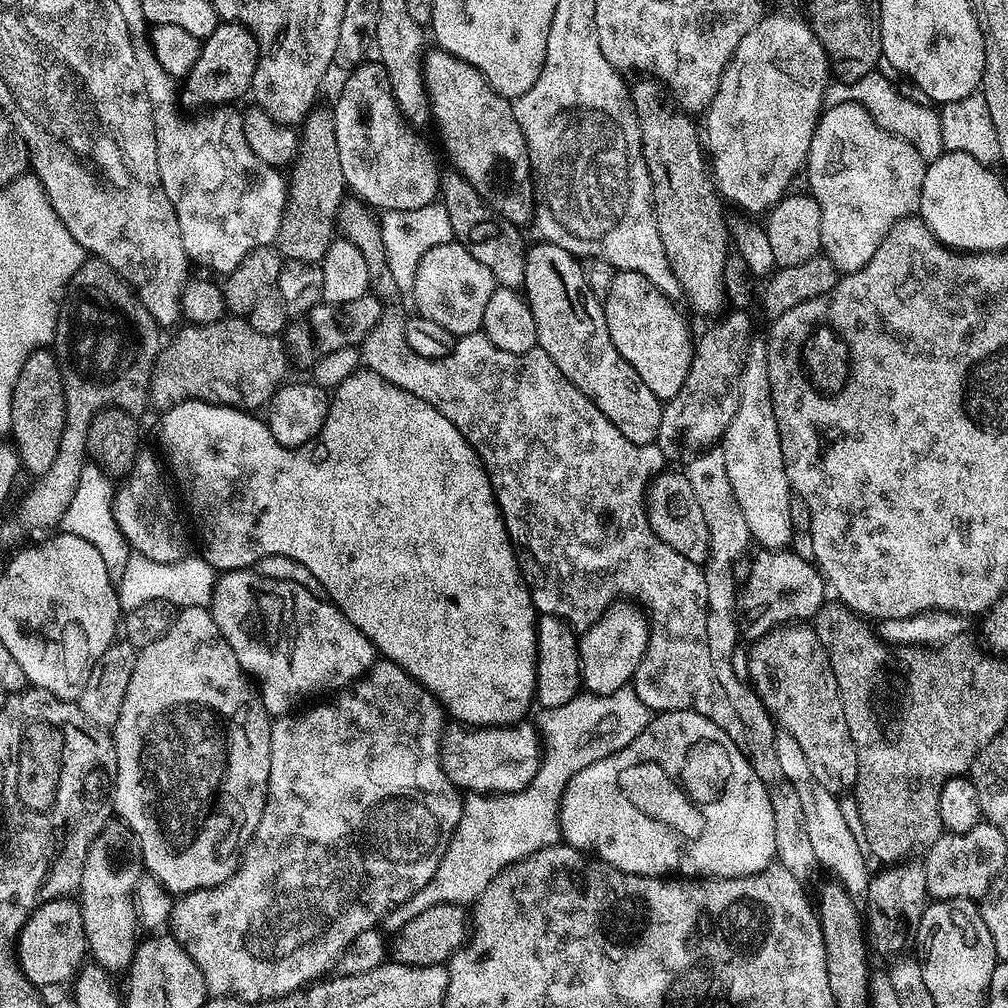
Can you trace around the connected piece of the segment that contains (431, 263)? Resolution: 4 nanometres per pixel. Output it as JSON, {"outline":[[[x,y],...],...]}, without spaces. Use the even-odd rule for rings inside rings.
{"outline":[[[453,242],[434,246],[434,250],[422,254],[410,299],[416,303],[415,311],[419,315],[430,318],[430,322],[438,322],[438,326],[446,326],[450,334],[463,338],[483,329],[486,302],[490,302],[490,294],[494,294],[497,286],[490,270],[486,270],[470,250]]]}

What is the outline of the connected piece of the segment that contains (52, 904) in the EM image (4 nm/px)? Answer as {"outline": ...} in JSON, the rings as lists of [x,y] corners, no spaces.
{"outline":[[[72,898],[49,899],[37,906],[32,917],[24,923],[18,941],[18,959],[32,984],[67,985],[85,963],[87,946],[79,903]]]}

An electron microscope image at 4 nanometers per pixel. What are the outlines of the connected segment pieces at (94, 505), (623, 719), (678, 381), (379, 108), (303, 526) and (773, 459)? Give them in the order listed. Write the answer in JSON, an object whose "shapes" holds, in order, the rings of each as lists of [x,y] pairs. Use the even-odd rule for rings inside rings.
{"shapes":[[[[85,463],[82,478],[78,478],[78,490],[74,490],[74,499],[66,508],[66,514],[62,514],[59,531],[69,532],[78,538],[86,538],[86,542],[90,542],[90,546],[94,546],[94,550],[102,554],[102,562],[106,562],[109,574],[119,578],[128,561],[130,549],[112,513],[113,499],[113,481],[96,463]]],[[[629,686],[614,690],[612,694],[578,694],[570,702],[557,708],[545,708],[539,713],[538,735],[542,741],[542,755],[536,777],[520,792],[505,792],[503,794],[468,794],[463,797],[464,809],[460,815],[458,826],[448,843],[446,854],[430,882],[422,886],[408,900],[397,904],[388,913],[387,923],[399,926],[418,918],[422,910],[430,910],[430,906],[439,904],[471,905],[490,886],[490,882],[504,868],[516,864],[522,858],[534,854],[551,844],[561,843],[560,835],[560,799],[564,788],[586,766],[598,762],[602,758],[614,755],[618,750],[630,746],[642,730],[646,730],[650,719],[650,710],[646,702],[636,693],[635,687]]],[[[617,271],[602,303],[606,326],[618,354],[638,370],[638,378],[646,382],[647,388],[659,400],[667,402],[674,398],[674,394],[682,390],[682,382],[686,382],[690,370],[694,336],[688,333],[683,314],[672,305],[675,304],[673,297],[642,274]]],[[[368,60],[351,69],[347,76],[352,85],[341,90],[332,108],[345,185],[351,191],[353,188],[361,201],[384,212],[418,210],[418,206],[433,203],[442,176],[436,173],[436,164],[420,145],[419,136],[407,128],[383,64]]],[[[366,366],[361,367],[354,374],[350,374],[350,378],[346,378],[346,382],[342,382],[334,389],[330,396],[326,422],[322,426],[322,430],[310,443],[304,444],[300,448],[282,446],[274,438],[274,434],[270,434],[268,425],[263,419],[255,420],[252,417],[255,415],[239,408],[207,404],[201,400],[183,400],[181,404],[175,404],[172,408],[167,409],[161,416],[164,417],[160,420],[160,440],[164,443],[165,454],[168,455],[169,465],[167,464],[167,467],[170,469],[170,472],[170,467],[172,467],[172,472],[176,475],[176,480],[180,483],[180,488],[184,491],[185,498],[188,499],[188,508],[192,511],[192,516],[196,519],[197,526],[204,528],[204,549],[202,549],[202,555],[209,566],[216,569],[217,573],[233,572],[236,568],[252,568],[259,565],[256,564],[259,560],[268,560],[271,556],[285,556],[286,559],[293,560],[296,564],[301,564],[309,572],[309,577],[312,580],[322,582],[324,596],[331,603],[335,604],[339,612],[346,614],[346,618],[350,618],[350,622],[354,622],[354,626],[358,626],[358,630],[362,630],[362,634],[366,634],[366,638],[370,638],[370,642],[376,647],[377,653],[383,659],[402,666],[402,670],[406,670],[406,674],[411,680],[417,680],[431,696],[436,697],[441,708],[444,709],[445,713],[453,721],[465,726],[495,728],[497,726],[519,724],[527,717],[524,715],[527,714],[528,707],[534,704],[534,697],[536,695],[536,625],[538,623],[538,613],[535,605],[532,604],[532,593],[528,591],[528,586],[524,582],[524,573],[520,570],[517,549],[514,547],[512,539],[508,537],[508,531],[504,529],[504,519],[500,513],[499,506],[496,504],[496,495],[492,493],[492,484],[488,481],[488,471],[485,470],[484,463],[480,461],[480,455],[468,445],[468,439],[458,430],[458,426],[454,426],[454,422],[450,422],[450,418],[446,418],[434,406],[422,402],[422,398],[414,398],[414,394],[410,394],[390,382],[386,382],[386,378],[382,378],[376,372],[371,372]]],[[[753,339],[748,348],[748,357],[744,359],[740,375],[740,397],[738,410],[734,414],[734,422],[726,430],[722,441],[722,455],[726,466],[726,478],[730,478],[730,486],[738,506],[742,510],[742,518],[746,518],[748,535],[753,541],[760,543],[764,550],[784,550],[794,539],[790,522],[790,498],[794,495],[792,485],[784,469],[782,458],[782,442],[778,434],[778,422],[774,418],[772,391],[770,390],[770,370],[768,369],[768,346],[763,339]]]]}

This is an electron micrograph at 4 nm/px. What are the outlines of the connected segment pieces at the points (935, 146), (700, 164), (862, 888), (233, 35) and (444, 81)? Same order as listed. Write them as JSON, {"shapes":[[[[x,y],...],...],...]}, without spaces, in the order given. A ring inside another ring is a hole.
{"shapes":[[[[877,70],[866,74],[866,78],[856,80],[852,84],[833,87],[830,92],[831,99],[836,102],[855,102],[868,111],[870,118],[882,130],[910,142],[918,150],[920,157],[926,162],[931,162],[943,156],[946,149],[943,144],[942,126],[940,125],[940,113],[935,107],[927,103],[919,104],[916,100],[911,100],[908,96],[903,96],[890,81]],[[833,96],[833,97],[832,97]],[[928,107],[928,108],[927,108]]],[[[642,78],[639,80],[642,81],[636,85],[634,83],[631,85],[630,95],[632,104],[636,108],[642,154],[652,183],[652,208],[656,212],[658,234],[662,238],[662,246],[666,250],[670,270],[674,274],[674,278],[678,278],[678,286],[683,299],[688,299],[689,306],[698,315],[716,318],[726,308],[724,267],[726,266],[726,258],[730,254],[730,224],[727,219],[724,221],[724,216],[720,213],[721,199],[714,191],[713,183],[706,180],[706,178],[708,179],[706,152],[702,147],[702,136],[701,133],[700,136],[696,133],[696,128],[692,125],[693,117],[691,115],[685,114],[675,107],[672,107],[672,109],[664,105],[665,97],[662,95],[659,85],[653,79]]],[[[783,730],[777,731],[776,744],[779,763],[782,765],[784,774],[794,784],[794,789],[798,790],[803,813],[806,816],[807,835],[810,837],[819,867],[824,872],[828,871],[832,875],[829,877],[835,883],[841,884],[853,901],[867,901],[870,871],[868,872],[868,864],[864,861],[866,852],[862,847],[861,837],[857,833],[856,836],[852,833],[852,828],[848,825],[848,816],[844,813],[843,806],[836,801],[839,799],[816,781],[814,770],[810,770],[810,762],[806,762],[806,754],[802,754],[802,746],[794,742],[790,733]]],[[[235,22],[217,23],[214,34],[203,41],[201,54],[186,77],[189,94],[208,104],[204,106],[228,106],[239,96],[249,95],[260,54],[260,43],[252,29]]],[[[434,48],[422,62],[430,116],[436,120],[442,146],[453,168],[474,186],[492,211],[511,224],[524,226],[536,210],[536,189],[528,143],[513,114],[513,103],[494,91],[467,61]]]]}

